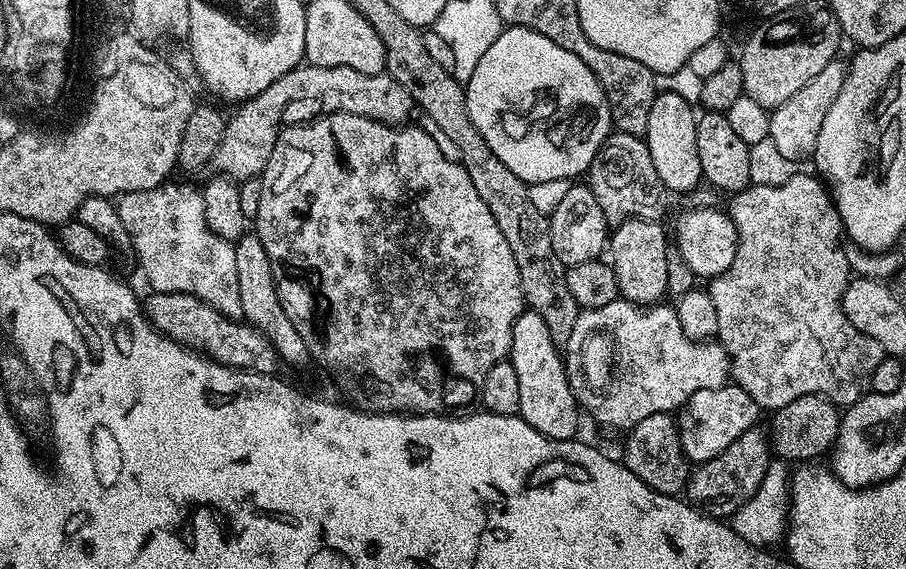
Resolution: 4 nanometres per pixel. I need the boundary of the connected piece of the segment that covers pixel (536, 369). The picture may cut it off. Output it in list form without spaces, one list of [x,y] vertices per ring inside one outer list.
[[[525,310],[514,322],[510,359],[514,370],[518,370],[519,419],[534,426],[540,436],[551,440],[573,439],[579,433],[576,431],[580,428],[582,408],[570,390],[564,357],[553,342],[546,321],[536,312]]]

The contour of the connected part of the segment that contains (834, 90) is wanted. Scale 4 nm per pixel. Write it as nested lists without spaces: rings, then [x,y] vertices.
[[[831,60],[817,76],[806,82],[806,86],[802,86],[802,90],[798,90],[798,94],[786,98],[782,106],[771,109],[768,139],[774,142],[774,146],[778,146],[778,154],[782,154],[782,158],[804,162],[814,154],[818,146],[818,130],[822,130],[822,122],[826,114],[830,114],[830,106],[834,106],[834,98],[838,98],[848,73],[845,61],[842,60]]]

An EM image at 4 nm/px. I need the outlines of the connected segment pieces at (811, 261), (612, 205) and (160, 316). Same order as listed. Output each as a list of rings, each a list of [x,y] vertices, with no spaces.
[[[805,171],[797,176],[791,176],[789,180],[781,180],[778,186],[752,184],[731,197],[730,215],[738,234],[736,257],[730,270],[726,270],[720,276],[711,277],[709,284],[712,285],[707,285],[706,288],[710,298],[714,298],[714,310],[718,313],[716,336],[730,357],[731,379],[739,388],[746,390],[746,394],[750,394],[750,398],[754,398],[754,402],[761,410],[781,408],[794,402],[794,398],[802,398],[806,394],[826,396],[838,406],[853,404],[869,391],[874,370],[878,370],[878,362],[882,362],[886,358],[884,347],[878,342],[874,342],[874,338],[862,334],[862,330],[858,330],[850,322],[850,318],[846,318],[842,305],[844,291],[850,279],[850,269],[844,253],[846,247],[844,221],[841,220],[836,205],[832,203],[832,197],[827,187],[815,175],[813,176]]]
[[[613,131],[604,139],[594,162],[588,167],[586,183],[612,226],[637,218],[660,220],[668,208],[670,193],[662,178],[658,178],[658,170],[654,170],[647,139],[634,134]]]
[[[152,292],[143,297],[144,315],[152,321],[152,325],[164,336],[178,342],[183,348],[190,348],[207,356],[227,368],[240,368],[243,372],[257,372],[267,376],[275,376],[282,368],[278,350],[264,337],[258,329],[243,319],[232,319],[220,313],[212,305],[202,302],[202,298],[194,298],[194,294],[185,292]]]

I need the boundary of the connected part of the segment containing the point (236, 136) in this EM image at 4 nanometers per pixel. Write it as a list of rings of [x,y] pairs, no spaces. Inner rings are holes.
[[[307,62],[282,74],[278,82],[270,82],[262,94],[243,101],[239,108],[232,117],[227,117],[221,145],[210,163],[212,168],[216,167],[217,173],[230,176],[237,182],[263,173],[281,132],[293,124],[306,124],[321,116],[345,112],[400,126],[414,112],[410,94],[387,71],[362,74],[350,70],[350,66],[314,66]]]

